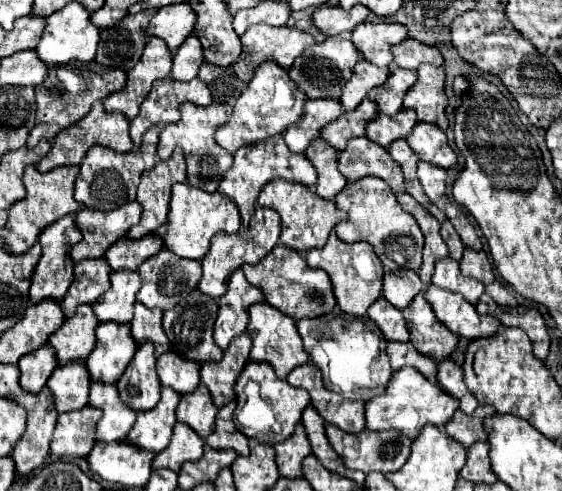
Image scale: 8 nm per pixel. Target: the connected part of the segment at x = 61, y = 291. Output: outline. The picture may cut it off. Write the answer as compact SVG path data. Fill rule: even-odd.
M65 216L59 218L57 222L53 222L53 226L47 226L41 234L39 234L39 242L43 246L43 256L33 272L33 280L31 280L31 302L41 302L45 298L55 298L61 300L69 288L69 284L73 282L73 266L75 262L69 258L69 250L73 244L77 244L81 240L81 230L77 230L77 222L75 216Z

